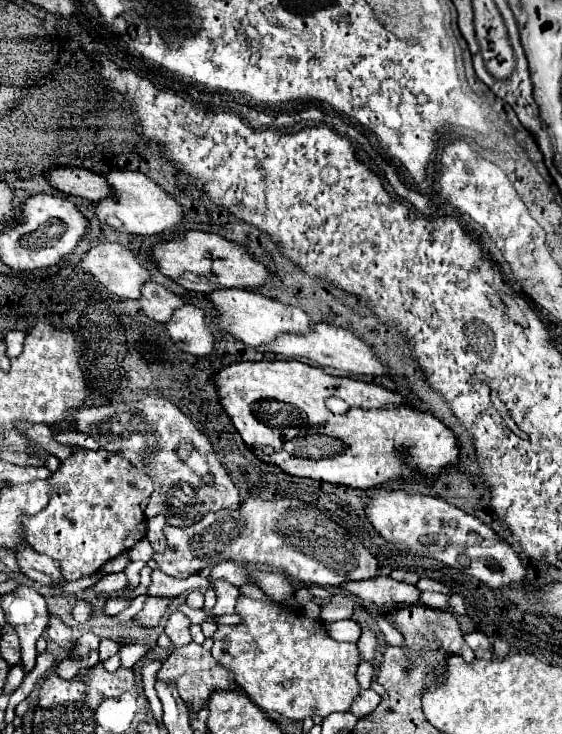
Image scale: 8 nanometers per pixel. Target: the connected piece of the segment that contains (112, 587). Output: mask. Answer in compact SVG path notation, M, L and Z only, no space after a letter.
M112 572L112 574L106 574L104 578L100 578L94 586L92 586L92 590L94 592L108 592L108 594L112 594L112 592L118 592L118 590L122 590L124 586L126 586L126 576L124 576L124 572Z

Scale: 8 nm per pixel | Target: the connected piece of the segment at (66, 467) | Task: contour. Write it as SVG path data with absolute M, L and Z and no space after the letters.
M76 448L76 452L60 464L60 470L48 478L48 482L54 488L48 506L34 516L22 516L22 524L28 534L28 544L36 552L60 562L64 580L72 582L80 580L82 576L94 574L98 568L102 568L104 562L122 554L124 550L130 550L138 540L144 538L146 516L140 508L140 502L152 494L153 482L142 470L132 466L124 454L108 452L104 448L96 452Z

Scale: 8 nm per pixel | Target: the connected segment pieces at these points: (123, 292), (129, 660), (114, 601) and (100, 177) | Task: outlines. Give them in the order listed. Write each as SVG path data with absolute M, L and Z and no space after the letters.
M118 242L90 248L82 258L82 268L120 298L142 298L140 288L150 280L150 270Z
M140 642L122 644L120 652L118 652L118 656L120 656L120 668L132 668L140 660L140 656L144 656L148 650L150 648L144 646L144 644L140 644Z
M110 596L110 598L106 600L106 608L104 608L104 612L110 614L110 616L120 614L122 610L126 610L126 608L130 606L130 602L132 602L130 596Z
M54 168L46 176L50 178L54 188L72 196L88 198L92 202L100 202L102 198L114 196L114 190L106 182L104 174L96 174L82 168Z

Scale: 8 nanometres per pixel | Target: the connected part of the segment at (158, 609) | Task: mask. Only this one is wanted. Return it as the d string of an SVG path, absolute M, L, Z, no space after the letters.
M148 598L144 608L138 612L138 624L140 626L146 626L146 628L152 628L152 626L158 626L158 620L160 616L164 614L166 606L168 606L168 598Z

